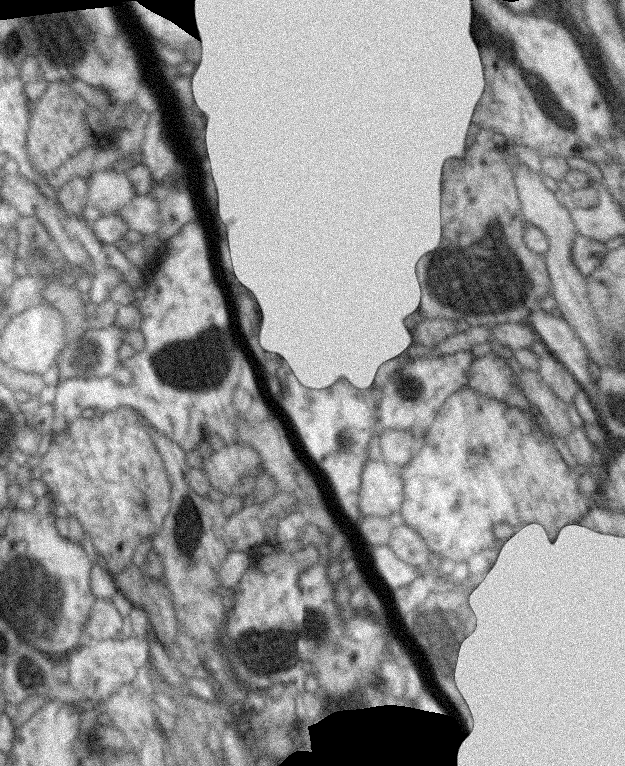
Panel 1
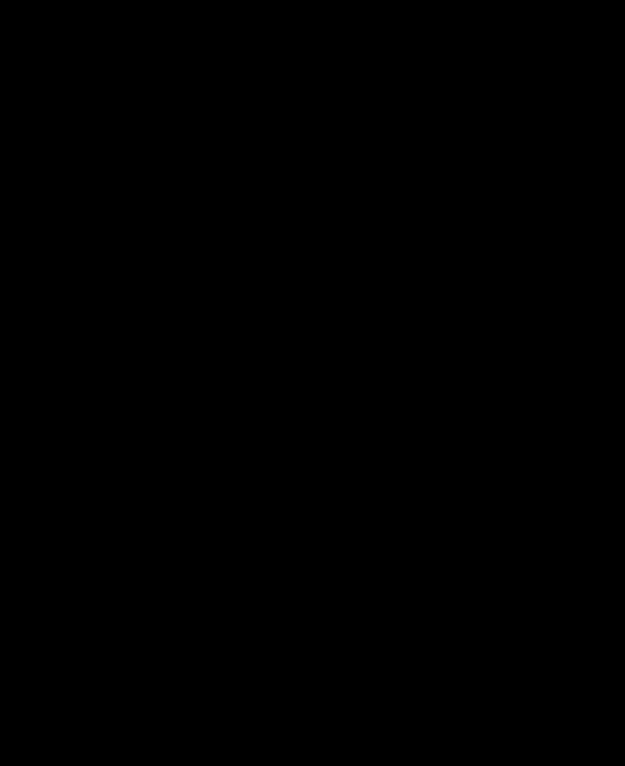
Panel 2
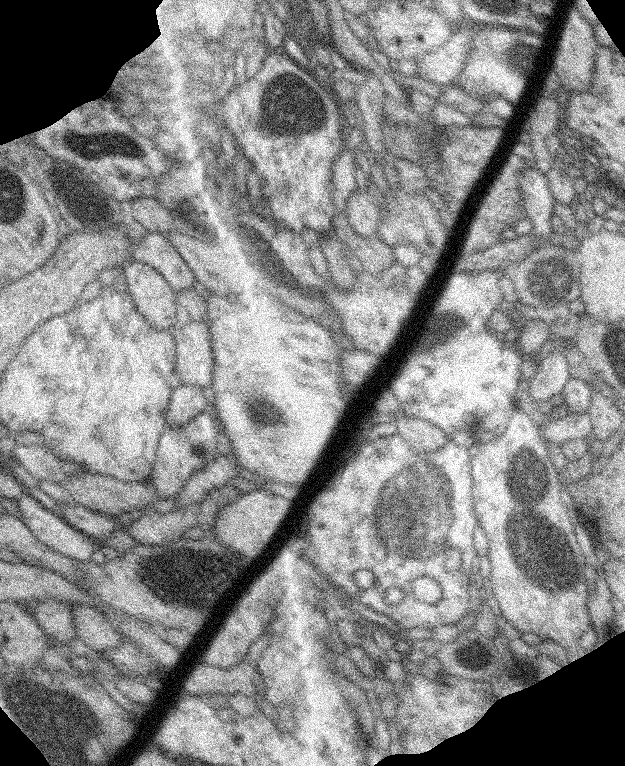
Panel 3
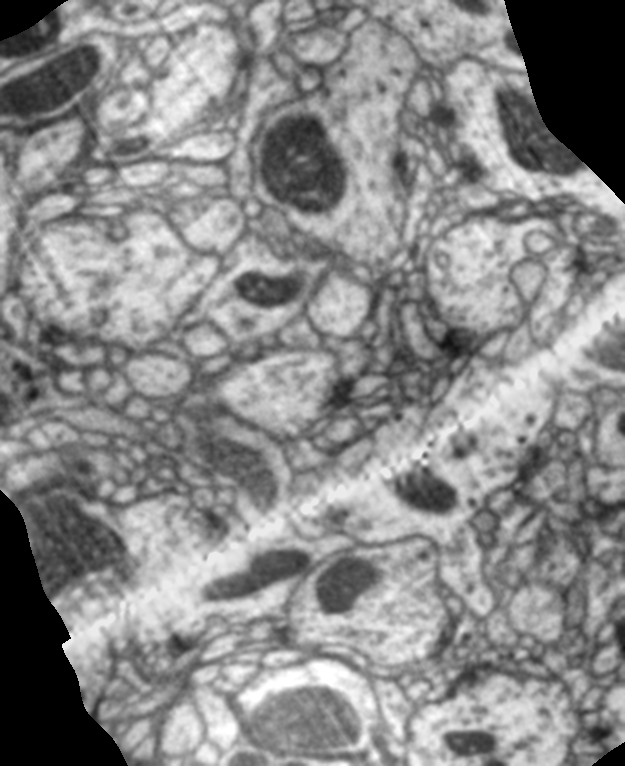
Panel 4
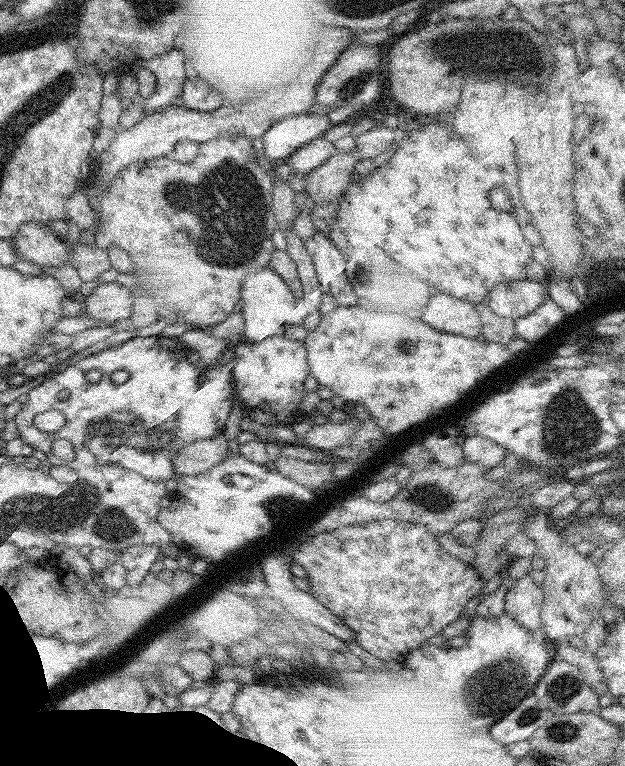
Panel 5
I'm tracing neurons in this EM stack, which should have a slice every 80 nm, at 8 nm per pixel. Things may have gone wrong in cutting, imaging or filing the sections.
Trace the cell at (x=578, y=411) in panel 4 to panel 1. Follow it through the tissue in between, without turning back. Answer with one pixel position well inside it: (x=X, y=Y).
(x=140, y=212)

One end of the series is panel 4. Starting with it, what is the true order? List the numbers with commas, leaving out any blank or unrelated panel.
4, 1, 5, 3

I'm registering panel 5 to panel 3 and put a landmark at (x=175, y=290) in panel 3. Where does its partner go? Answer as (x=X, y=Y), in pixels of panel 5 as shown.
(x=511, y=321)

